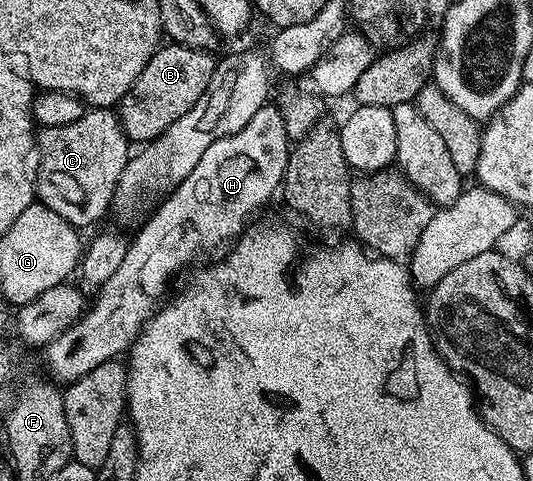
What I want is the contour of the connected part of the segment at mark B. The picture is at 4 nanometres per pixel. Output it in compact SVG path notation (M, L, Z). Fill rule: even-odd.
M163 44L148 59L144 71L132 83L121 101L116 106L122 130L134 143L155 141L161 133L165 133L180 115L188 115L196 103L200 103L208 91L208 83L212 83L216 57L213 52L204 49L193 49L187 45Z

